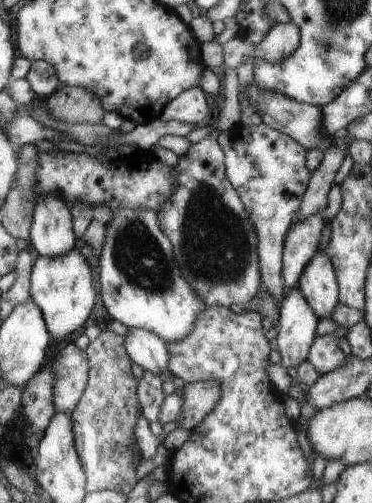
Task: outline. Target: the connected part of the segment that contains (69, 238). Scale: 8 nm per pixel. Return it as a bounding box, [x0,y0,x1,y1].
[30,194,78,258]

